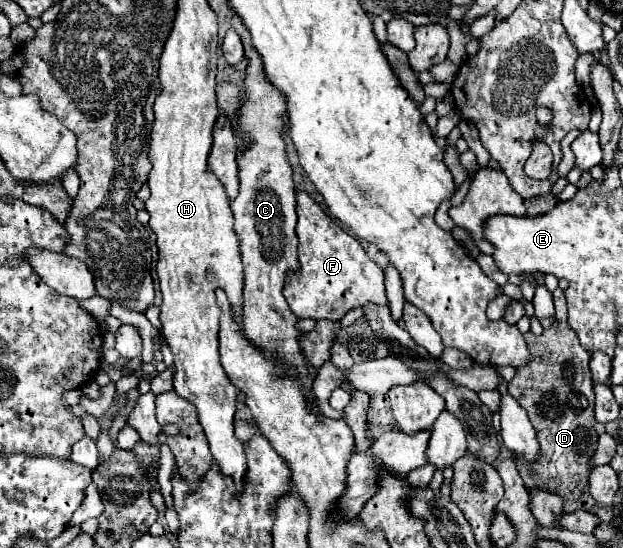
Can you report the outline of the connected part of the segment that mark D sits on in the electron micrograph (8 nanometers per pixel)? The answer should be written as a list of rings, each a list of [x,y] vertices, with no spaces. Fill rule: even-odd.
[[[561,288],[553,292],[553,300],[557,308],[555,324],[537,336],[537,344],[529,348],[529,364],[517,368],[515,378],[507,384],[509,394],[527,410],[541,444],[541,460],[537,466],[531,470],[531,466],[517,462],[517,468],[529,492],[539,488],[559,494],[563,500],[579,500],[587,488],[593,468],[591,458],[599,440],[595,432],[595,394],[589,374],[589,352],[583,350],[577,334],[567,324],[565,294]]]

